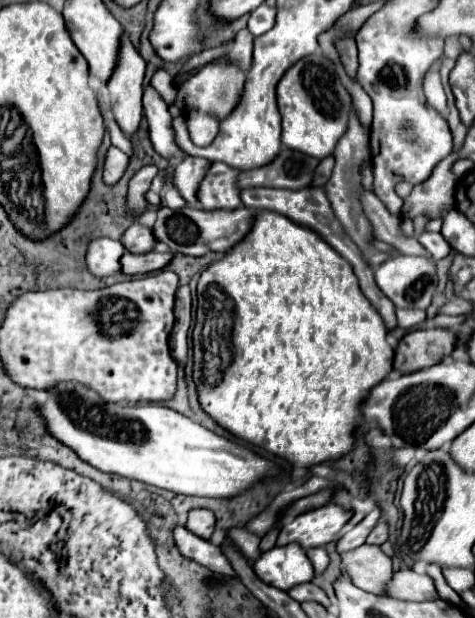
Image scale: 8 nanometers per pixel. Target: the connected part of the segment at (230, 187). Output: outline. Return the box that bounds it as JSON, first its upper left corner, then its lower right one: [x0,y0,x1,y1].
[198,163,240,209]

